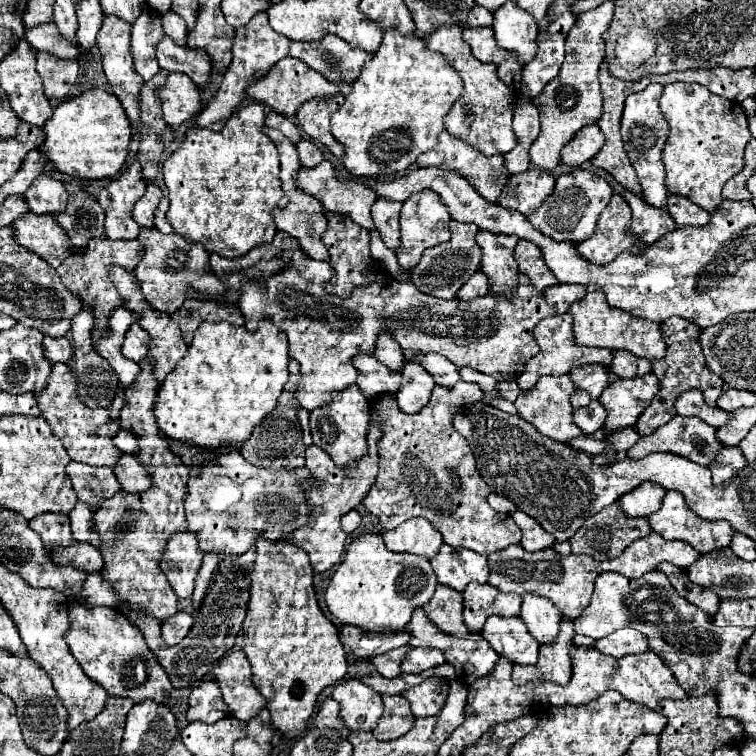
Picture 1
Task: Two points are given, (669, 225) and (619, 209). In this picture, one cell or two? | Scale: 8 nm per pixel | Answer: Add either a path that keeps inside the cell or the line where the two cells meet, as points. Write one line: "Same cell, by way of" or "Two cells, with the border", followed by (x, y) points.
Two cells, with the border (621, 195), (625, 197), (632, 210), (628, 231), (633, 236), (636, 236), (646, 247)

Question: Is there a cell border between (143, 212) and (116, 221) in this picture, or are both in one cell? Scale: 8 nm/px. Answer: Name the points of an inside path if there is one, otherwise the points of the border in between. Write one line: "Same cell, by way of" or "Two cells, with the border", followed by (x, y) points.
Two cells, with the border (140, 227), (137, 224), (137, 222), (133, 220), (132, 211), (135, 207), (135, 204), (142, 198), (142, 195), (145, 194), (148, 182)

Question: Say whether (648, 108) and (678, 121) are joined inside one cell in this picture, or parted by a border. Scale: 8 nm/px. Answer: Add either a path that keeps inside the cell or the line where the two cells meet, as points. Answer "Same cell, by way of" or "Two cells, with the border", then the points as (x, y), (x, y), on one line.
Two cells, with the border (664, 85), (662, 96), (659, 98), (659, 108), (669, 127), (669, 135), (662, 151), (662, 161), (666, 172), (665, 186), (667, 187), (668, 195)

